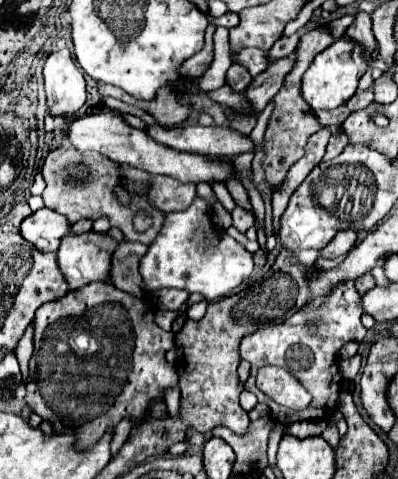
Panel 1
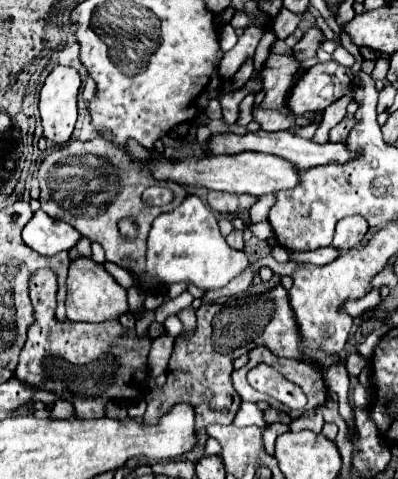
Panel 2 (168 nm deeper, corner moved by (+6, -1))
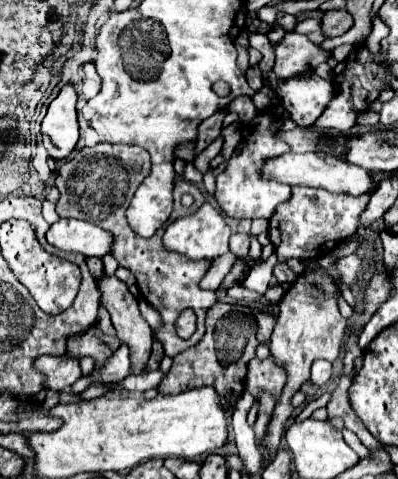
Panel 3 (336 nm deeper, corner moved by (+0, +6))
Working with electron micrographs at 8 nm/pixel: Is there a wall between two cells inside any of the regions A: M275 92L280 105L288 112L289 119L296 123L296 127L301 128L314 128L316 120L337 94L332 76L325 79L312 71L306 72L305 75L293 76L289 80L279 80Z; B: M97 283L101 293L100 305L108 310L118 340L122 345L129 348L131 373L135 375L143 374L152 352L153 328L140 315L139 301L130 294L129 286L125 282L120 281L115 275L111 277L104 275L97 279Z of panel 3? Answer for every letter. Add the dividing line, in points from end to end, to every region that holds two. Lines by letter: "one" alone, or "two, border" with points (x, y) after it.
A: one
B: one

